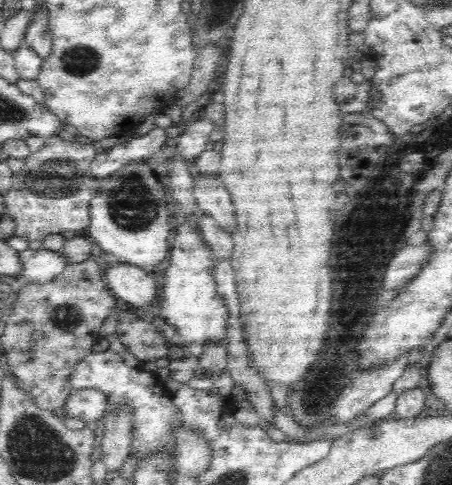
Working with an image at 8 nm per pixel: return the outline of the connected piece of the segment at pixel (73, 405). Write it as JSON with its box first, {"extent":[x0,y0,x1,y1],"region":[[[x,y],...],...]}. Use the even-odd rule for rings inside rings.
{"extent":[60,388,106,424],"region":[[[95,388],[71,390],[60,411],[64,418],[78,418],[85,424],[101,420],[106,412],[106,395]]]}

